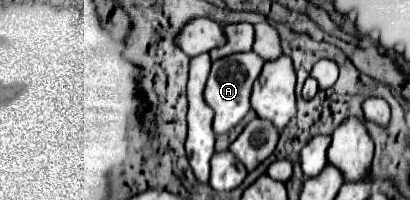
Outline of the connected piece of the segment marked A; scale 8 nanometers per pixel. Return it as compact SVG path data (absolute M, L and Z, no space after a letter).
M247 51L247 53L235 53L229 57L223 57L211 65L211 75L209 75L209 81L205 87L205 101L215 111L213 131L217 135L233 129L251 109L251 105L249 105L251 85L259 77L263 63L265 61L259 55L255 55L253 51Z

